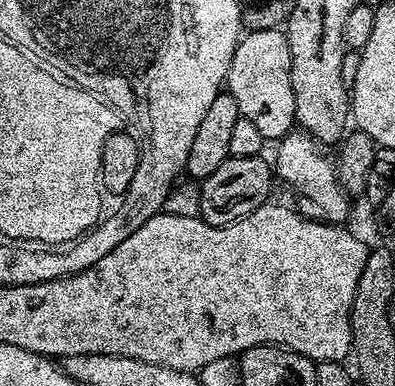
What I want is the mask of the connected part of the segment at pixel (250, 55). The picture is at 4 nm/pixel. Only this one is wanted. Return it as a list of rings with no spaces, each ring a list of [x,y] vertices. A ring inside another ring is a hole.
[[[283,28],[245,32],[237,40],[234,59],[226,74],[226,92],[234,95],[240,116],[250,119],[265,142],[276,143],[296,125],[292,60],[288,34]]]

